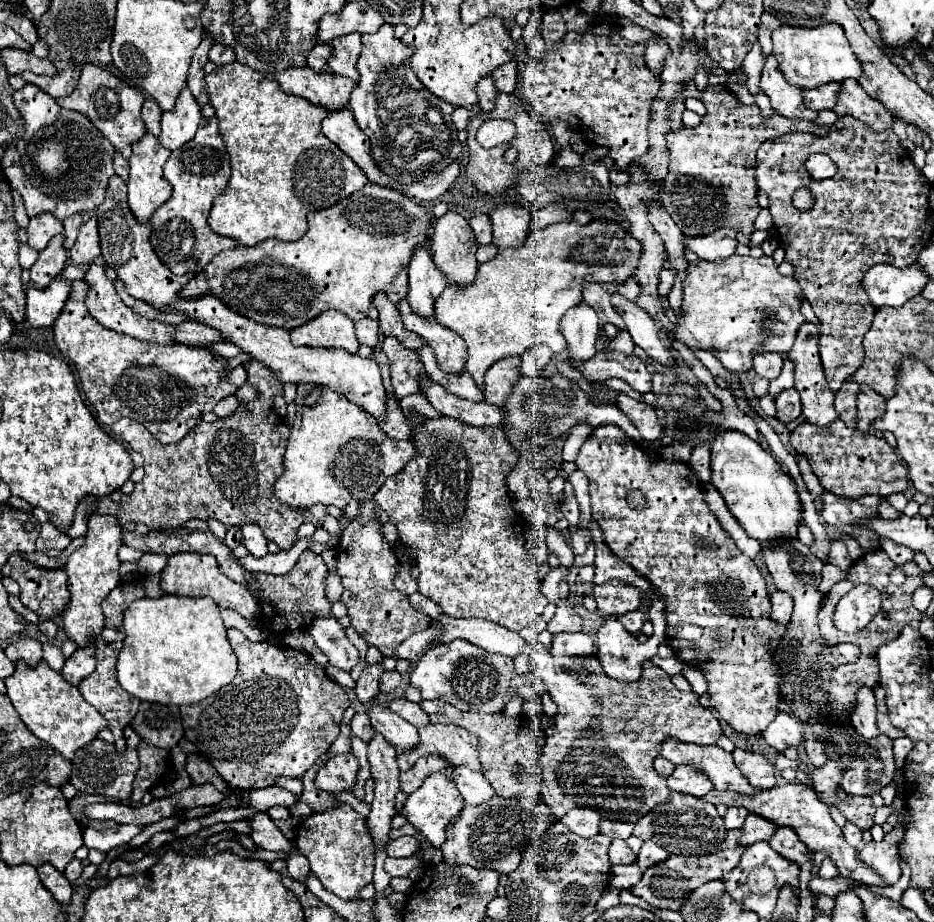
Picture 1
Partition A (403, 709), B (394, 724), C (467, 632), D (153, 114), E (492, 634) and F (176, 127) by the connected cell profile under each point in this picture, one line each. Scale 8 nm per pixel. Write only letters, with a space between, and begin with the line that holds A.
A
B
C E
D
F

